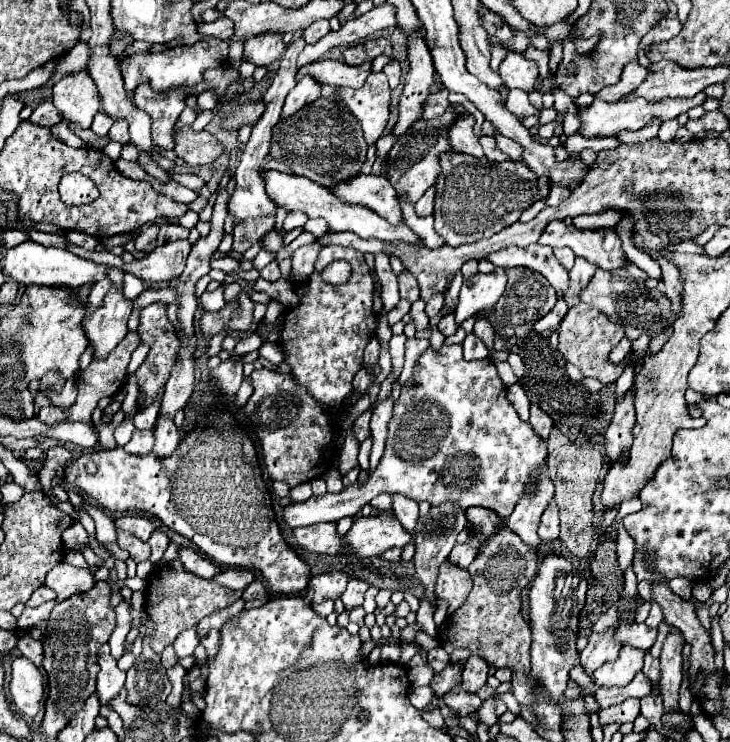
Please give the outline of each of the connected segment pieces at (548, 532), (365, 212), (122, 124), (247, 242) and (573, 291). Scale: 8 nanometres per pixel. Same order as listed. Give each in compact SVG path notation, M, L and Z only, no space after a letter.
M550 500L548 510L542 514L542 520L538 524L538 536L542 542L554 542L558 538L560 524L558 524L558 506L554 500Z
M270 170L270 186L268 186L268 174L264 174L265 189L268 192L268 196L280 204L280 206L286 206L288 210L300 210L304 212L308 218L324 218L328 224L330 224L330 230L332 232L354 232L358 234L360 238L382 238L382 240L404 240L408 244L418 244L422 246L422 242L414 236L414 232L404 224L400 222L398 226L390 226L382 216L378 216L376 212L360 206L360 204L350 204L346 200L338 200L338 196L334 196L328 188L316 184L316 182L310 182L308 178L304 176L294 176L294 174L284 174L284 172L276 172L276 170Z
M116 120L116 122L112 124L112 128L110 128L110 138L116 140L116 142L120 142L120 144L130 142L130 134L128 134L128 124L126 124L126 120Z
M266 216L266 220L242 220L242 224L234 226L232 250L246 252L272 228L274 228L274 216Z
M576 260L574 268L570 270L570 288L568 288L566 296L564 296L564 300L568 302L568 306L580 304L578 296L580 296L582 288L586 288L586 284L592 280L592 276L594 276L596 270L598 270L596 264L590 264L586 260Z

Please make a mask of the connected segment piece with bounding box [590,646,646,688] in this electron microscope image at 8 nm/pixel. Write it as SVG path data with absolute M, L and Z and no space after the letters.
M622 646L620 656L614 662L602 664L602 668L594 670L590 676L600 688L612 688L612 686L626 686L632 682L634 674L642 670L644 650L636 650L630 646Z

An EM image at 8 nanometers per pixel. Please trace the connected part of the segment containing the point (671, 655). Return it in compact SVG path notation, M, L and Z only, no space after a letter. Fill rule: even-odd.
M670 626L670 632L662 644L660 654L660 688L666 712L680 712L678 690L682 684L682 648L684 648L682 632Z

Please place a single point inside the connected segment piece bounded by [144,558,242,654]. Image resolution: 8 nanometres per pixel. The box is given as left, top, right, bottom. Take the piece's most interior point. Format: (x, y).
(175, 599)

